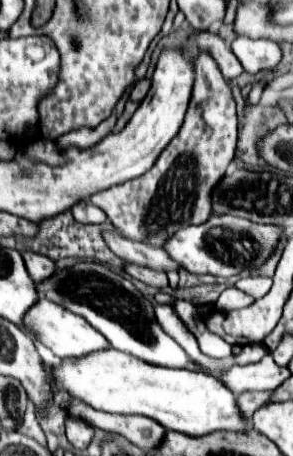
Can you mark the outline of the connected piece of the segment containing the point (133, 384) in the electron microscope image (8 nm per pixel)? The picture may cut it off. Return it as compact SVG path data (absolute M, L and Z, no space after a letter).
M107 349L99 351L95 355L87 355L83 359L63 359L61 365L55 367L55 379L61 387L61 391L67 391L69 395L83 399L93 409L107 411L107 413L121 413L121 415L145 415L167 427L169 431L179 431L191 437L209 435L213 431L241 431L247 433L253 429L251 419L243 417L237 405L237 395L231 393L223 383L213 379L211 375L205 375L201 371L187 371L187 369L169 369L169 367L155 367L151 363L143 363L141 359L135 359L133 355Z

